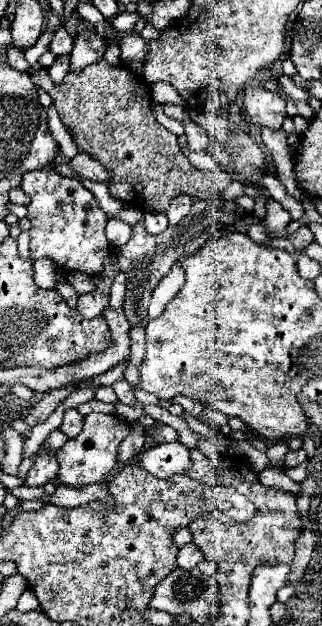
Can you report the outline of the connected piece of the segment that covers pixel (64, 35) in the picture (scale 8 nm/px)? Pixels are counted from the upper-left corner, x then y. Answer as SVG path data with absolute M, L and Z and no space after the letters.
M59 28L49 44L49 50L55 54L55 56L65 56L73 50L73 36L65 30L65 28Z

